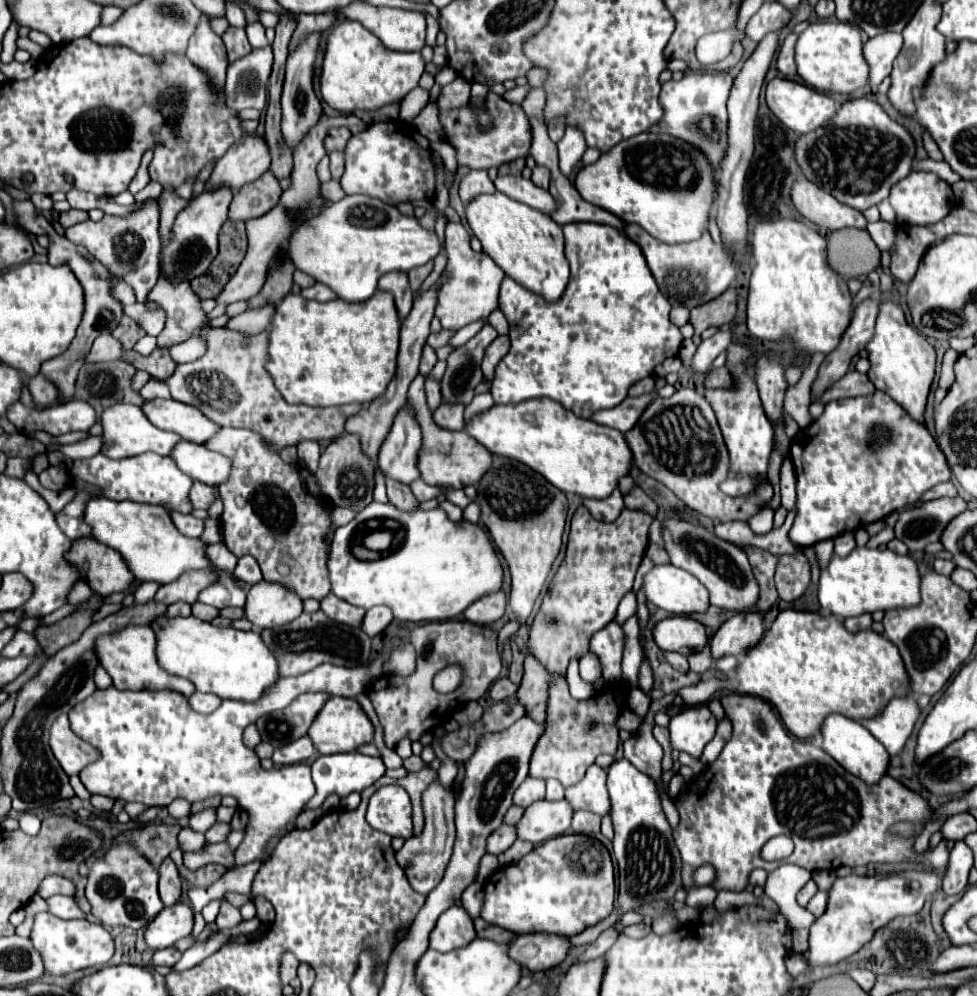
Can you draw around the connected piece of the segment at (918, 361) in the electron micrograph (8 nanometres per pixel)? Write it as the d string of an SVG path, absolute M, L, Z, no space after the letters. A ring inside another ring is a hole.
M892 302L880 304L880 314L876 320L876 334L866 348L870 352L870 362L872 362L868 376L874 382L874 386L878 390L890 394L890 398L894 398L894 402L902 404L902 408L916 422L924 424L926 400L928 400L930 384L936 374L934 348L926 342L926 338L922 334L918 334L912 326L908 326L902 308Z

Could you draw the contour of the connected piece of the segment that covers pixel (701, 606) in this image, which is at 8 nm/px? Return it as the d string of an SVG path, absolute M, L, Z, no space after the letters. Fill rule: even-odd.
M654 566L644 576L646 598L658 608L676 614L690 616L708 610L708 590L690 572L676 566Z

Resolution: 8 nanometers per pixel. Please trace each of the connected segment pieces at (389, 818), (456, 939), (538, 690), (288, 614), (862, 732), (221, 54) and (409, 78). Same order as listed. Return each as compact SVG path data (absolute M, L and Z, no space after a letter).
M382 786L370 798L366 821L372 828L408 840L412 836L412 806L400 786Z
M452 906L440 918L430 934L430 948L438 952L450 952L464 948L476 938L474 922L462 906Z
M526 656L524 678L516 690L516 700L526 708L526 716L534 718L534 722L542 722L546 718L548 682L548 670L534 656Z
M262 580L250 586L244 608L246 618L254 624L254 628L264 630L298 618L302 614L302 600L298 600L298 594L290 594L286 586Z
M832 714L830 718L826 718L820 736L822 736L822 750L826 750L840 766L844 766L850 774L862 778L866 784L880 782L882 776L886 774L890 764L890 754L876 738L872 738L872 734L860 722L840 714Z
M202 14L198 30L190 38L186 56L198 68L202 68L202 70L206 70L206 74L210 74L210 80L214 82L214 86L218 86L218 90L224 90L228 56L226 56L226 48L224 48L222 38L212 32L206 14Z
M340 20L328 32L320 92L328 106L344 114L352 114L356 110L378 110L386 104L402 102L402 98L418 86L424 68L426 62L420 52L388 50L360 22Z

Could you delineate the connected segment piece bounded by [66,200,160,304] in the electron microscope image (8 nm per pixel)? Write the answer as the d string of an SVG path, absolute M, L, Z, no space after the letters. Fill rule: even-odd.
M146 200L140 208L124 216L106 214L100 222L80 222L66 228L66 238L74 244L86 246L94 258L98 258L114 276L120 276L136 292L136 302L144 304L148 292L158 280L158 254L160 254L160 234L158 234L158 204L156 200Z

